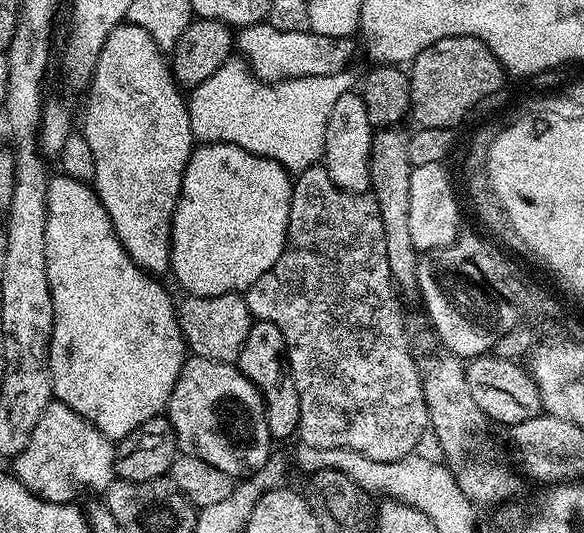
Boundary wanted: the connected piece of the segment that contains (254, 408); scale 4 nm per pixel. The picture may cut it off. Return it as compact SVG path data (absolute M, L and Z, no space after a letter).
M197 355L185 358L178 381L168 398L166 417L176 434L177 448L183 454L198 457L206 461L206 465L214 465L214 469L222 469L222 473L231 475L233 480L239 481L258 473L273 458L274 440L266 425L264 398L260 390L240 372L239 366L210 361Z

